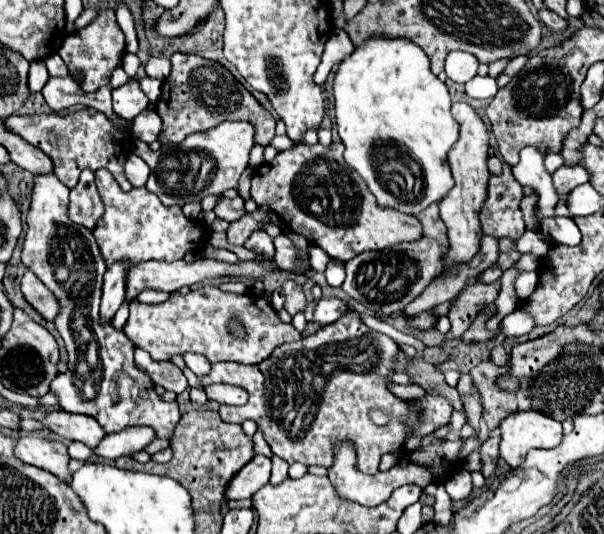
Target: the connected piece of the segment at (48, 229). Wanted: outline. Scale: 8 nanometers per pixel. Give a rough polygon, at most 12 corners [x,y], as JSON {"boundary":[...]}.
{"boundary":[[36,176],[22,262],[54,292],[68,370],[62,410],[108,434],[170,438],[130,338],[100,322],[106,262],[70,220],[70,190]]}

